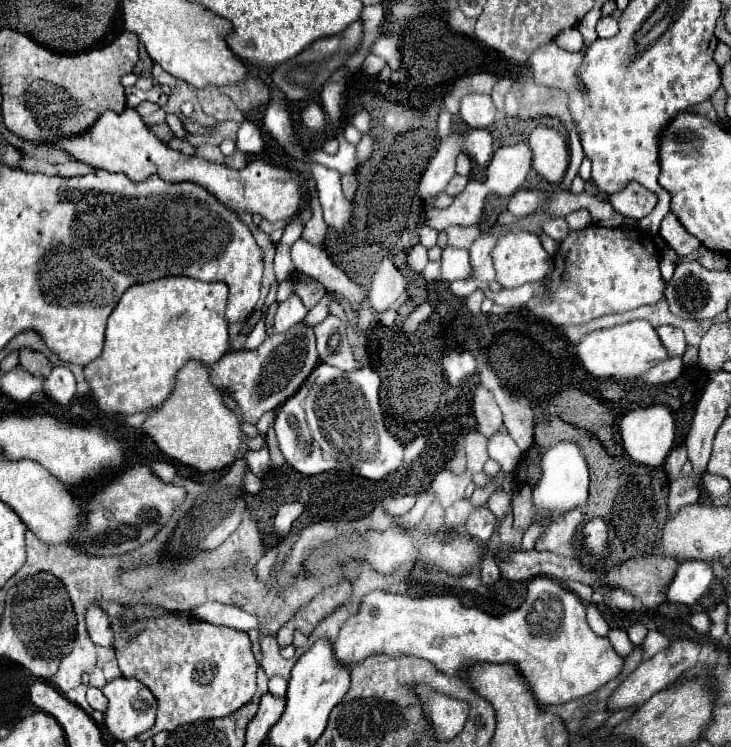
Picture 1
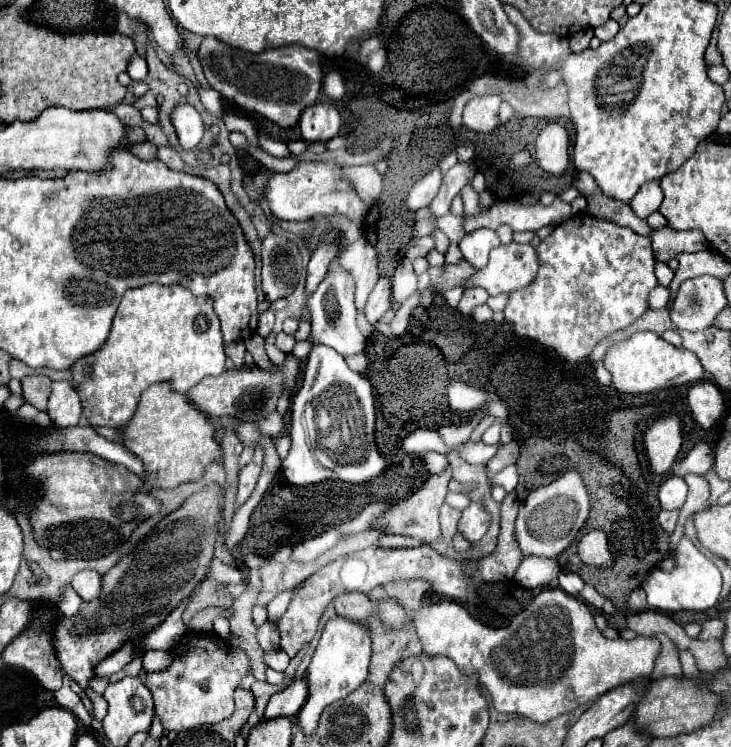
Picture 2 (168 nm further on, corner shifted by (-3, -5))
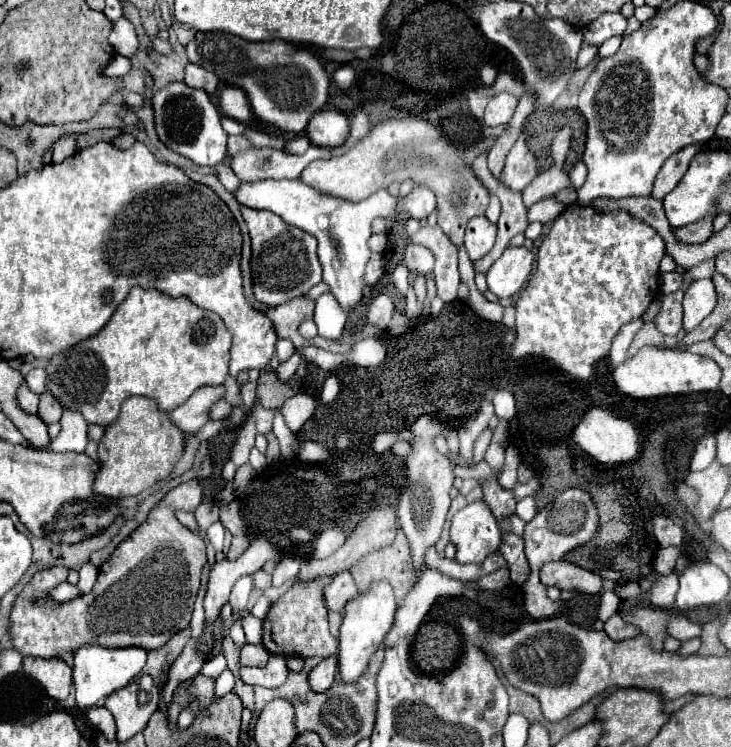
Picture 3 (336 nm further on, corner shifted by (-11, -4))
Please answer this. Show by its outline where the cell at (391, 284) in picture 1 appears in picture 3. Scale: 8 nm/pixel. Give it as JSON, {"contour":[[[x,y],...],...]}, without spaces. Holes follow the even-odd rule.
{"contour":[[[381,294],[381,296],[377,296],[377,298],[371,302],[371,306],[369,306],[369,310],[367,310],[367,320],[373,322],[373,324],[379,326],[379,328],[387,328],[393,312],[395,312],[393,296]]]}

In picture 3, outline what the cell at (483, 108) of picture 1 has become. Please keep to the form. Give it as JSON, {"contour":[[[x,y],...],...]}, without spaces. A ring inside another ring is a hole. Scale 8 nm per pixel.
{"contour":[[[507,92],[503,94],[497,94],[495,98],[491,98],[491,102],[487,104],[485,108],[485,116],[483,116],[483,122],[485,126],[499,126],[499,124],[507,124],[515,112],[515,106],[517,106],[519,98],[517,96],[511,96]]]}

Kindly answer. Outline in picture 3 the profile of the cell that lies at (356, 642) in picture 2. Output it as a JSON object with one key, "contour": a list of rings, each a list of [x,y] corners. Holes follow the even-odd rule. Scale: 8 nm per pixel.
{"contour":[[[375,582],[365,594],[359,594],[345,606],[337,650],[337,676],[343,684],[355,684],[365,674],[371,656],[383,644],[387,632],[393,626],[395,610],[395,596],[387,582]]]}

